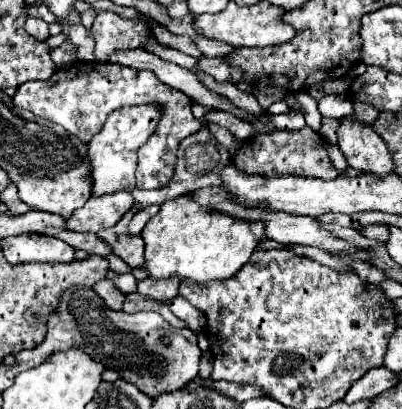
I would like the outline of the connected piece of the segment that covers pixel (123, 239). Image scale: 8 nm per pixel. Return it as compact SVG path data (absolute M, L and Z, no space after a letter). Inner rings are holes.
M132 212L124 214L124 218L108 228L108 230L102 230L98 234L98 238L102 238L106 244L110 244L112 252L116 256L120 256L130 268L138 268L144 264L144 252L142 252L142 238L140 236L130 236L128 234L128 222L132 220Z

